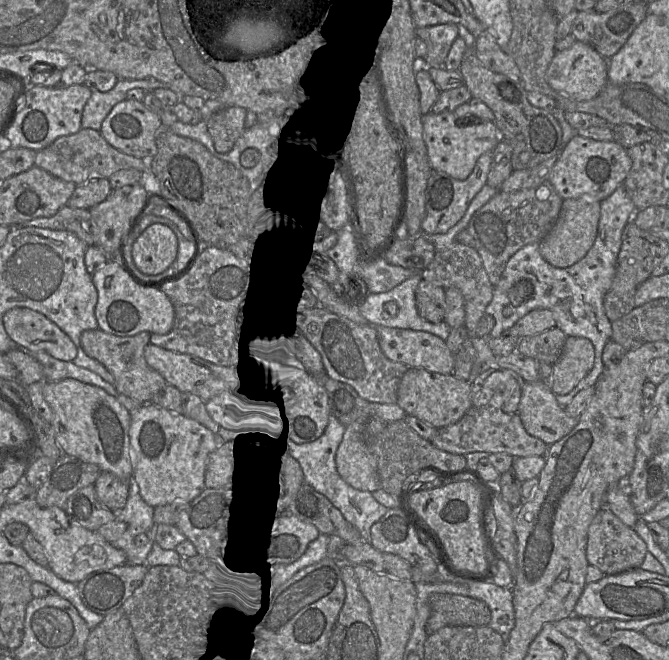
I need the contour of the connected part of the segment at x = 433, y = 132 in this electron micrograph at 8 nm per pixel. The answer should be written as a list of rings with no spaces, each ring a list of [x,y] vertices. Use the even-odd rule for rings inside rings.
[[[453,112],[428,113],[422,116],[423,138],[427,156],[433,171],[465,180],[472,173],[477,160],[485,153],[491,153],[501,140],[494,121],[469,124],[468,120],[456,118]]]

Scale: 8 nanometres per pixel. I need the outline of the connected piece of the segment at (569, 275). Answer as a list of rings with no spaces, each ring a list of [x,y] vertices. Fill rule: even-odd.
[[[619,186],[600,202],[600,216],[595,241],[587,254],[567,268],[549,264],[540,254],[539,243],[528,244],[513,254],[494,287],[493,298],[487,305],[484,315],[477,324],[476,336],[495,339],[510,329],[518,320],[535,309],[548,309],[553,312],[556,327],[567,336],[589,339],[595,348],[595,361],[591,371],[568,394],[556,395],[556,400],[565,408],[574,396],[589,387],[594,387],[603,373],[602,354],[606,343],[612,338],[612,322],[604,310],[604,296],[610,289],[616,272],[617,257],[622,243],[622,232],[632,221],[636,207],[624,187]],[[512,305],[513,313],[506,317],[503,309]]]

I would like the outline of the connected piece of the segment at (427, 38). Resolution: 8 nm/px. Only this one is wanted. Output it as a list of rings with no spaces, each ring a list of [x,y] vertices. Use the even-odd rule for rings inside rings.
[[[446,23],[417,27],[416,35],[427,44],[425,65],[428,68],[444,67],[452,44],[459,37],[459,26],[454,23]]]

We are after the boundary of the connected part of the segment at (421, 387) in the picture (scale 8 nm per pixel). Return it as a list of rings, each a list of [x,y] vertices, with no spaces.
[[[410,367],[398,386],[397,405],[407,415],[415,416],[425,423],[440,429],[458,422],[473,406],[471,381],[452,374],[440,374],[423,368]]]

